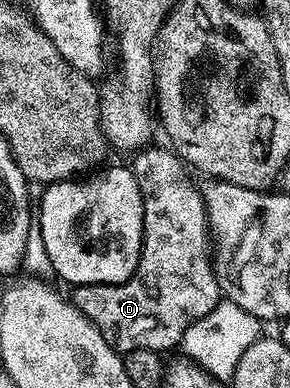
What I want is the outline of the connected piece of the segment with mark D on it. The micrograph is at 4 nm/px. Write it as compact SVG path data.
M142 148L131 162L143 195L143 243L137 264L139 276L135 275L130 281L118 285L79 285L71 293L71 300L77 309L99 327L103 339L107 339L109 346L122 355L136 349L150 349L159 354L164 354L165 349L176 350L187 327L203 319L203 315L210 313L223 297L219 273L211 260L209 214L202 190L199 185L197 189L196 183L189 178L190 170L172 148L153 148Z

